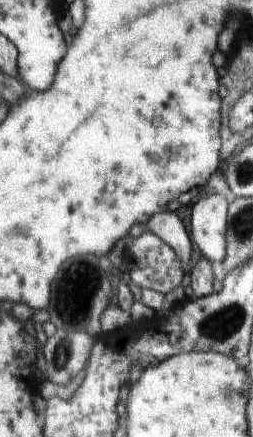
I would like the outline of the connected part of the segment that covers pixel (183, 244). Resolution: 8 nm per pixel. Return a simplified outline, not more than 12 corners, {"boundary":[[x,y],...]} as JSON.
{"boundary":[[167,210],[141,227],[179,256],[187,270],[193,242],[176,211]]}

